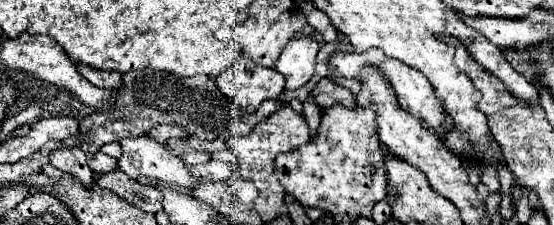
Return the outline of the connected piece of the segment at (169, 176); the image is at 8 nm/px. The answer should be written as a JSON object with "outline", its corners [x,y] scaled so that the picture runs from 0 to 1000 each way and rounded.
{"outline":[[[267,604],[249,613],[227,613],[217,622],[220,640],[220,702],[213,711],[213,747],[227,764],[235,791],[282,791],[296,809],[314,809],[332,836],[350,836],[350,782],[339,782],[339,738],[321,702],[310,693],[310,676],[282,640],[282,622]]]}

